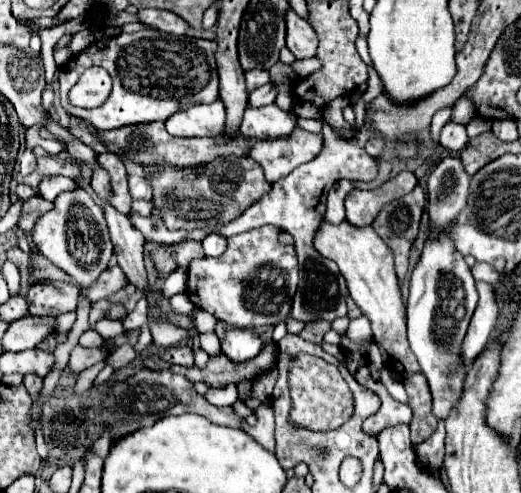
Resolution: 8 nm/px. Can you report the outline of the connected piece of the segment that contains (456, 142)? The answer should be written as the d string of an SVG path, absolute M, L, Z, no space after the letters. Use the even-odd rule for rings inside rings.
M448 122L442 132L440 132L440 144L448 150L460 152L466 144L468 144L468 136L466 136L466 126L458 124L458 122Z

